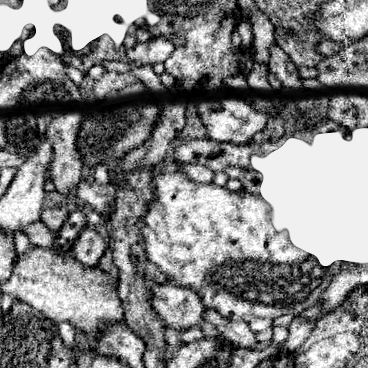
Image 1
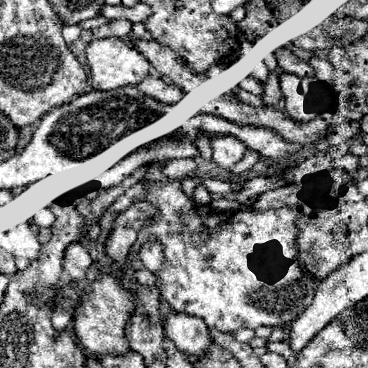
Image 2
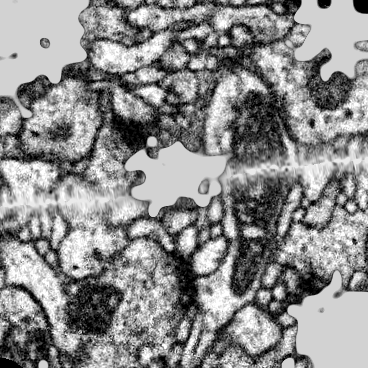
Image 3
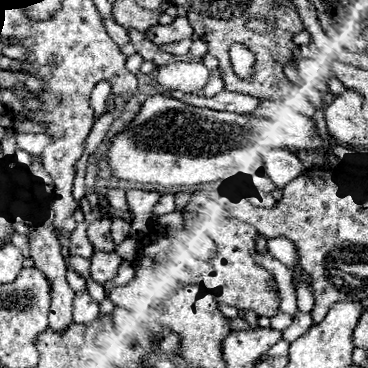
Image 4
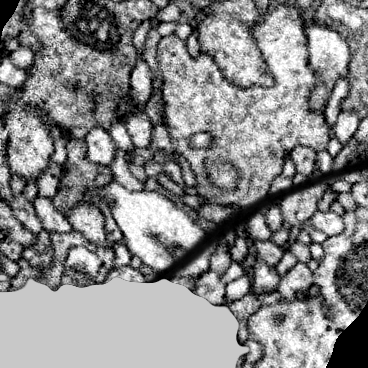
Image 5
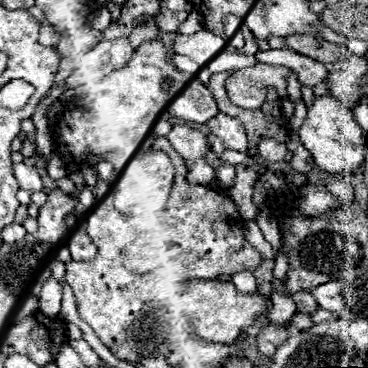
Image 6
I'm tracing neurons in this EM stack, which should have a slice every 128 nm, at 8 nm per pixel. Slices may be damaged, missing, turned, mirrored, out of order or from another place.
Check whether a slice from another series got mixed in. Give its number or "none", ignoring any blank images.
none

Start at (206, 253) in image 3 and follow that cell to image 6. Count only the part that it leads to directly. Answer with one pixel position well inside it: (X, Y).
(270, 151)

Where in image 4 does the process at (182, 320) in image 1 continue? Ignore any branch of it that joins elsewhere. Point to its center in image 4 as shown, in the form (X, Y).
(241, 349)

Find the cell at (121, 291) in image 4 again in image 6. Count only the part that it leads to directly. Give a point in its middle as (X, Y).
(124, 295)

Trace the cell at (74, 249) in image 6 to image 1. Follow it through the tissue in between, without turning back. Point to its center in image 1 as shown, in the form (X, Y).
(91, 245)

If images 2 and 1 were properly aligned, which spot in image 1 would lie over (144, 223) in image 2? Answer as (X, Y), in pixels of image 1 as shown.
(154, 215)

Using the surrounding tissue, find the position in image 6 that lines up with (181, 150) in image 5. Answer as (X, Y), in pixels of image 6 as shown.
(192, 183)

